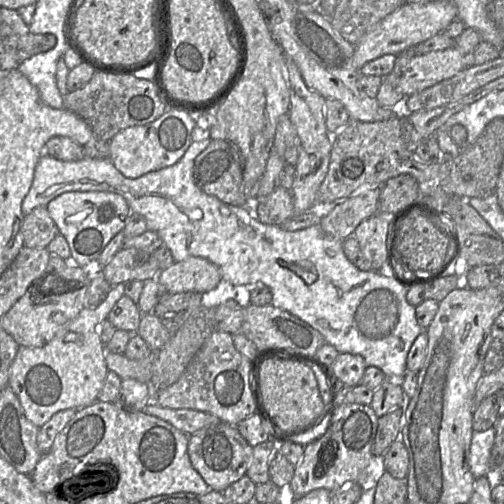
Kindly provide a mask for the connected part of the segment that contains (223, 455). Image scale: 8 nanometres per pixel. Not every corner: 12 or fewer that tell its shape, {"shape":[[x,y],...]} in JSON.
{"shape":[[220,422],[189,436],[194,469],[223,492],[247,472],[253,447]]}

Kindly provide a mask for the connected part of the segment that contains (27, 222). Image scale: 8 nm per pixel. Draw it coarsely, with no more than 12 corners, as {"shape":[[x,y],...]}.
{"shape":[[46,207],[24,216],[25,247],[46,248],[58,234]]}

